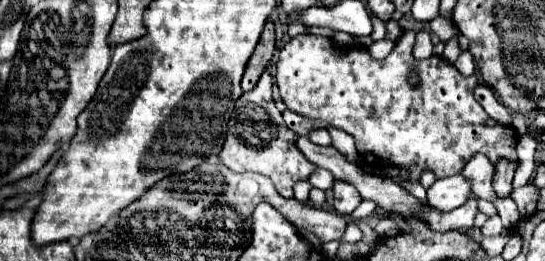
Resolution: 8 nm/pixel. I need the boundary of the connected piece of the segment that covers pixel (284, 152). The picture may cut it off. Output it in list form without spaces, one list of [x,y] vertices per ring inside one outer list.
[[[266,68],[256,88],[240,96],[234,108],[234,116],[228,124],[228,136],[222,146],[220,158],[234,172],[258,172],[268,176],[274,182],[280,196],[292,198],[294,182],[308,180],[310,172],[314,170],[314,164],[310,164],[306,156],[294,146],[296,134],[284,124],[282,114],[272,102],[272,82],[274,78]]]

